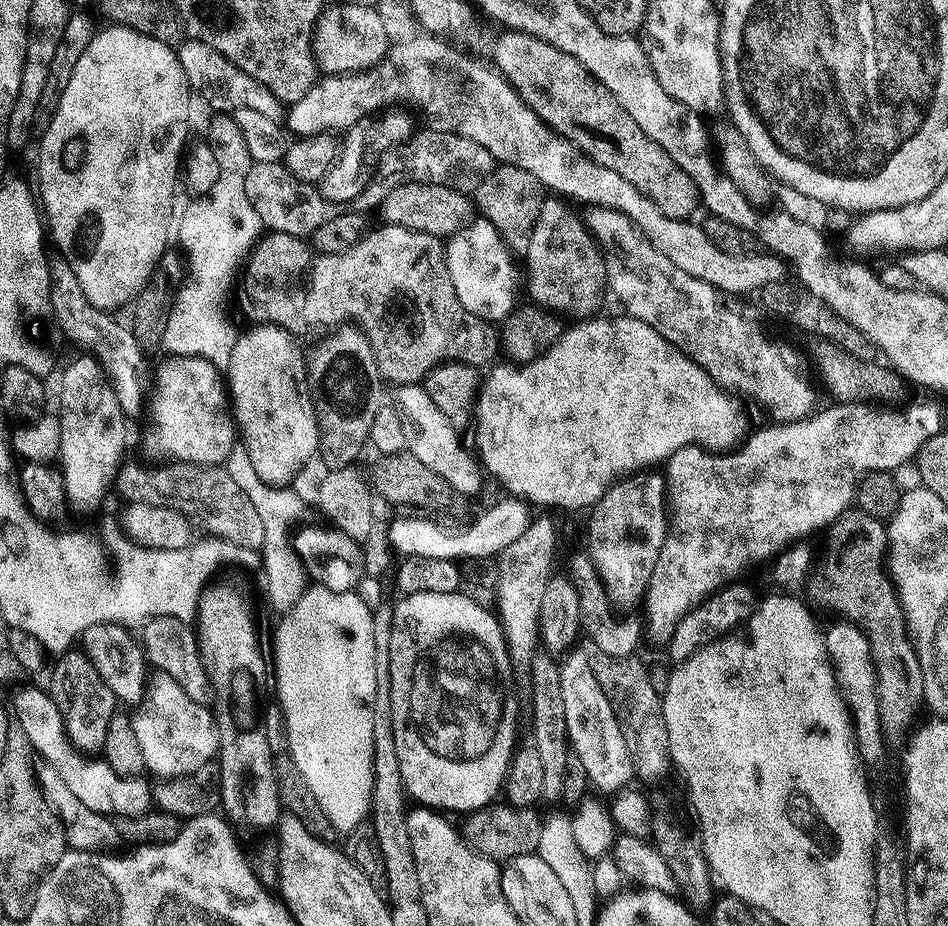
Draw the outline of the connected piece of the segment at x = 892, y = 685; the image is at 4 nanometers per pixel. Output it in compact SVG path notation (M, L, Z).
M856 506L849 507L843 514L837 516L831 528L832 541L828 544L828 553L821 560L819 557L818 566L813 567L808 574L806 589L808 588L809 597L807 596L807 599L817 600L828 608L837 608L843 619L856 624L864 631L872 651L872 661L876 667L876 689L882 718L882 734L885 741L892 742L892 740L900 739L903 741L913 727L912 719L916 716L916 706L921 705L924 697L924 679L920 663L916 659L904 660L904 640L906 644L904 613L900 611L895 587L886 575L888 531L879 519L861 512Z

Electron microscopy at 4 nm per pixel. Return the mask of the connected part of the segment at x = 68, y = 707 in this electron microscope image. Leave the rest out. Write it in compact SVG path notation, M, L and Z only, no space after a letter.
M69 650L59 657L56 669L52 672L50 695L64 719L66 734L75 748L84 754L96 754L106 742L106 726L110 718L117 715L118 701L115 694L102 682L94 662L82 650Z

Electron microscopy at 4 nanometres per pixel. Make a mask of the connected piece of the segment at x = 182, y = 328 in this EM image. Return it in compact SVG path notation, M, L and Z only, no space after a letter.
M220 114L212 120L206 140L212 145L214 158L218 158L218 182L214 182L214 190L207 196L195 197L181 216L179 213L179 247L186 257L186 275L184 283L176 289L176 301L166 322L162 348L168 356L200 356L224 370L238 335L224 313L224 303L228 300L232 275L235 272L237 275L238 265L260 239L262 225L258 210L254 210L250 198L246 198L246 174L254 161L247 152L242 134L224 132L224 114Z

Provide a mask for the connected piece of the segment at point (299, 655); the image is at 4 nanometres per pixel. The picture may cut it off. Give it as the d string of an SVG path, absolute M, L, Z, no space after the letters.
M313 583L308 586L293 608L279 617L280 625L276 628L276 641L272 644L272 652L276 655L276 696L280 699L280 708L284 711L282 729L288 736L288 749L297 769L301 772L306 785L314 792L314 797L322 806L326 816L336 828L337 833L347 834L369 819L372 811L372 767L374 766L374 700L375 700L375 670L374 670L374 622L373 609L362 602L355 592L339 593L327 589L326 586Z

